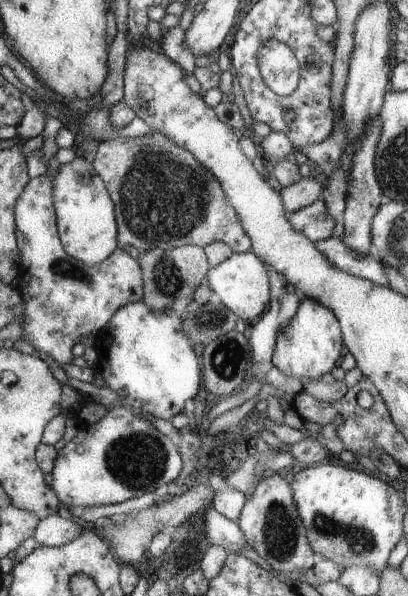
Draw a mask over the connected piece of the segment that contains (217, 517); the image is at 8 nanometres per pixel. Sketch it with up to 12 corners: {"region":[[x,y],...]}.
{"region":[[213,507],[204,515],[209,545],[228,551],[246,547],[234,520]]}

